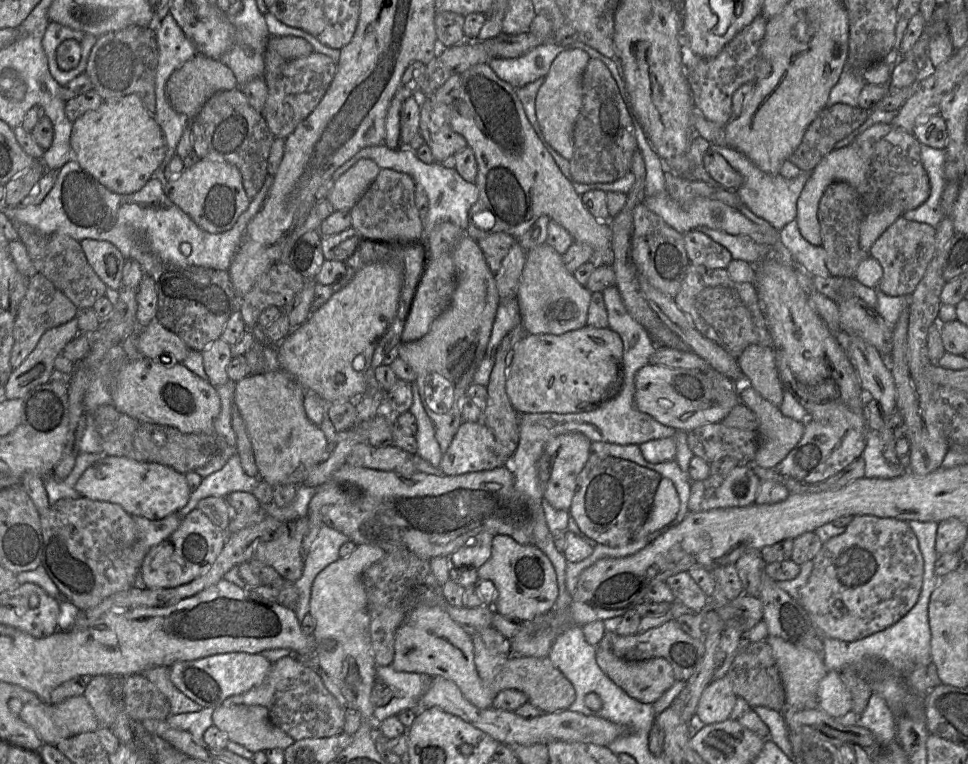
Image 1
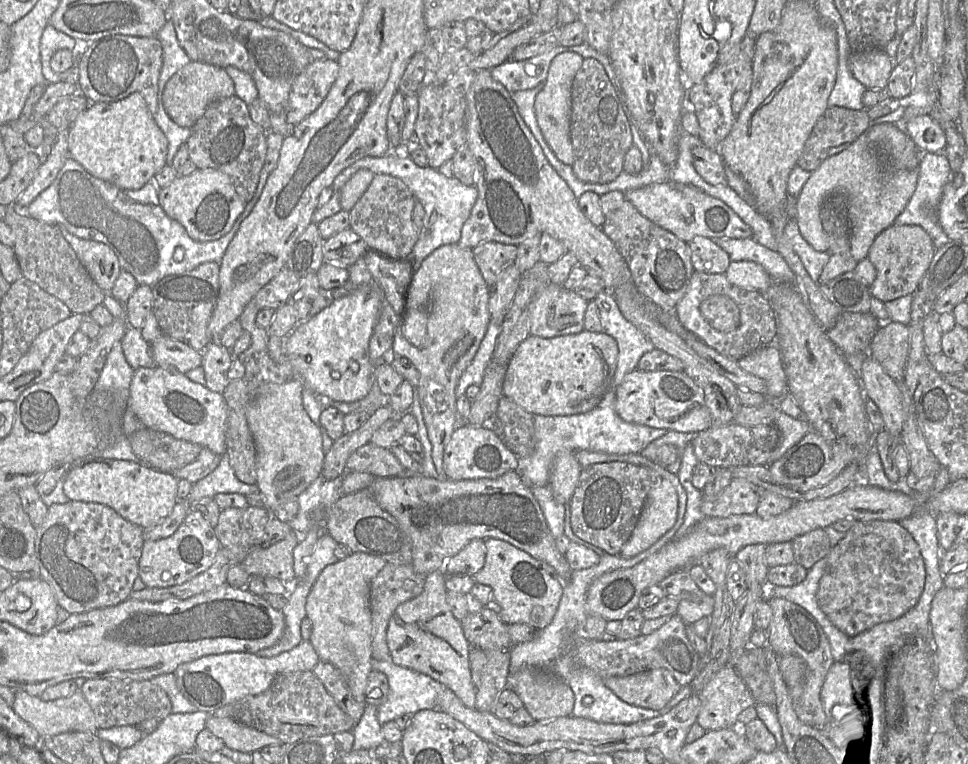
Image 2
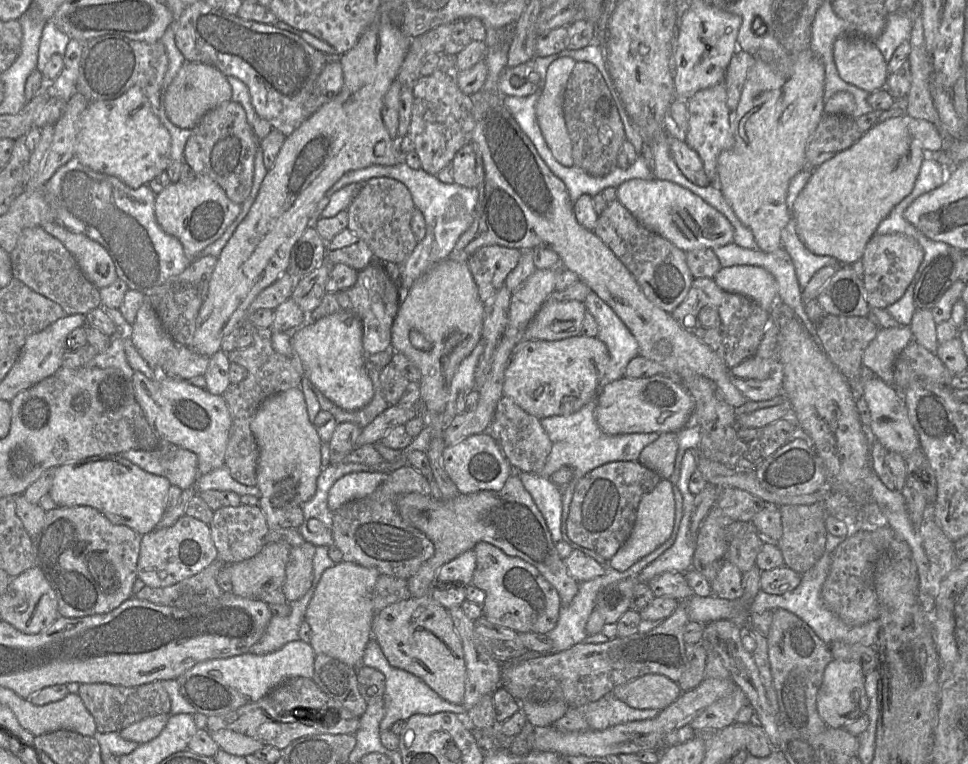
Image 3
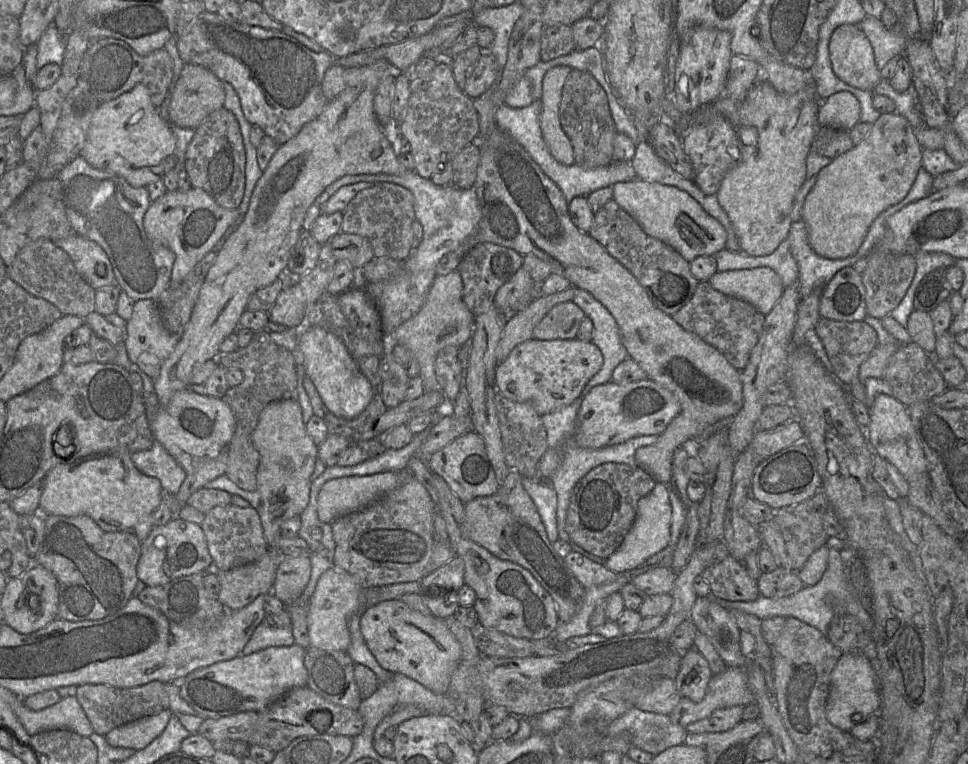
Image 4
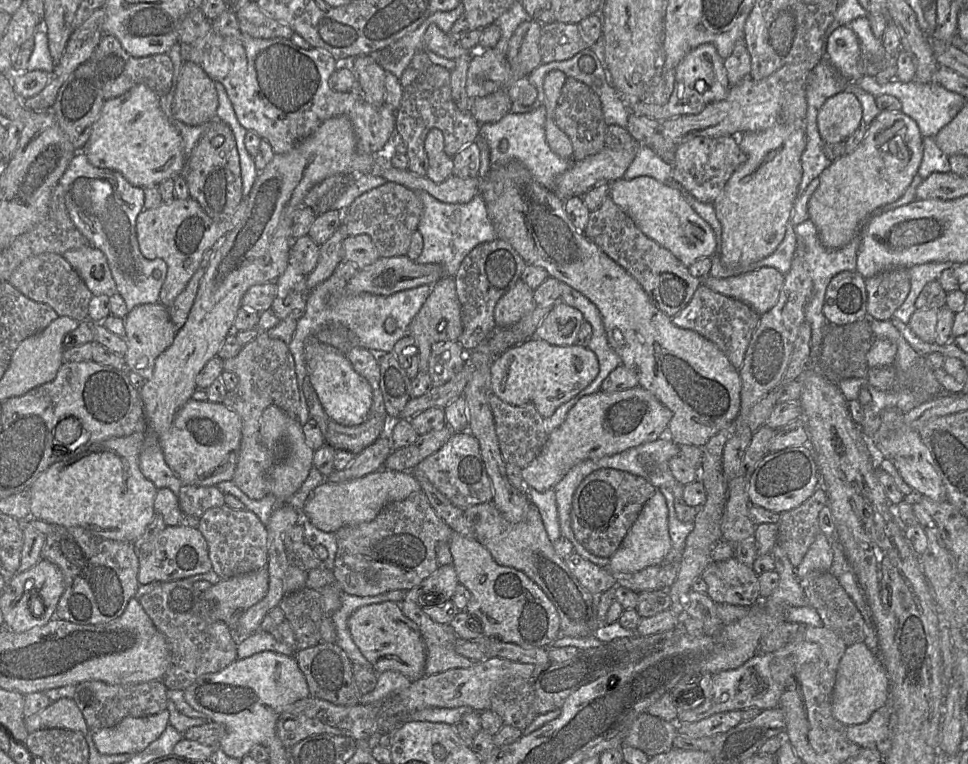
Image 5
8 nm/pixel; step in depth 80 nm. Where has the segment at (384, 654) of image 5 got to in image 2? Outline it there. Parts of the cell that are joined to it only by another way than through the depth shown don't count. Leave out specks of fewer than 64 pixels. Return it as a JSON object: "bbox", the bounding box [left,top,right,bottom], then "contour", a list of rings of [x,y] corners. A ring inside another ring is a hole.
{"bbox":[387,570,477,708],"contour":[[[436,570],[426,577],[424,589],[420,595],[400,604],[391,616],[387,627],[387,644],[390,659],[399,666],[430,676],[443,686],[452,690],[468,708],[475,708],[477,688],[472,682],[469,666],[469,646],[460,622],[454,618],[446,601],[445,573]]]}

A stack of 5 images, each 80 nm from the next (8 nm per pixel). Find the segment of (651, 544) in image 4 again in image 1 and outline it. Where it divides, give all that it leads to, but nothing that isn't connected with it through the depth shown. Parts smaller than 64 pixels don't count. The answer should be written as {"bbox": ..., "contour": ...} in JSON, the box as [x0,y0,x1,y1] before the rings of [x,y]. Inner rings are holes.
{"bbox":[633,478,680,540],"contour":[[[662,478],[655,493],[650,513],[633,540],[641,540],[672,522],[679,511],[680,500],[670,479]]]}

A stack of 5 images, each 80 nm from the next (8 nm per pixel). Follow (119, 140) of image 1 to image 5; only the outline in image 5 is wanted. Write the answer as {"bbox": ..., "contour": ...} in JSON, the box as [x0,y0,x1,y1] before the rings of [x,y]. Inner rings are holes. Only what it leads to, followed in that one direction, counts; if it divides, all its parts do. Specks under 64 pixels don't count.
{"bbox":[82,84,184,188],"contour":[[[137,84],[124,94],[104,101],[87,143],[82,148],[89,162],[99,168],[119,172],[132,185],[145,188],[179,175],[184,165],[182,138],[160,107],[160,98],[145,84]]]}

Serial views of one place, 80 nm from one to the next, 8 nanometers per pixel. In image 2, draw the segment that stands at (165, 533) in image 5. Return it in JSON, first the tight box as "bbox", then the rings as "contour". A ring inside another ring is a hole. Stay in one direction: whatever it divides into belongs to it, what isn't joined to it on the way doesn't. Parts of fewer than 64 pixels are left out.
{"bbox":[138,512,220,588],"contour":[[[188,512],[173,535],[160,540],[144,541],[138,565],[138,577],[148,588],[181,585],[209,569],[220,548],[214,528],[199,512]]]}

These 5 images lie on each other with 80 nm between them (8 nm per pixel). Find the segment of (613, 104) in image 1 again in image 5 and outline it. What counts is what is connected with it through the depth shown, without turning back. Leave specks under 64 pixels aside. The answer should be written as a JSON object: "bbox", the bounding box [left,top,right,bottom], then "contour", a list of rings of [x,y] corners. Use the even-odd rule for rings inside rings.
{"bbox":[555,77,608,161],"contour":[[[567,77],[555,110],[555,123],[569,137],[573,146],[572,160],[578,161],[600,152],[605,145],[608,125],[605,123],[600,97],[586,84],[572,77]]]}

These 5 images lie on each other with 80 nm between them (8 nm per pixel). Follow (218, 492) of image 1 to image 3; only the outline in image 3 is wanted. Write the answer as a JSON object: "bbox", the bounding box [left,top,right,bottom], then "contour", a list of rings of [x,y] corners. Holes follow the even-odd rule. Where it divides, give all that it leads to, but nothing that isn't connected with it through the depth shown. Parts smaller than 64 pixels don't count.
{"bbox":[195,467,260,499],"contour":[[[227,467],[215,469],[212,472],[201,475],[195,483],[196,495],[209,490],[234,492],[239,496],[252,495],[260,499],[260,490],[255,486],[246,486],[234,480]]]}

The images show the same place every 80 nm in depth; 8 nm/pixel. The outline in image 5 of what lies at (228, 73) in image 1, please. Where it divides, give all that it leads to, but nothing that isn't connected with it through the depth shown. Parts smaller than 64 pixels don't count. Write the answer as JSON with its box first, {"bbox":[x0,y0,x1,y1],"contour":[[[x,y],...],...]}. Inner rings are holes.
{"bbox":[172,62,218,125],"contour":[[[183,62],[172,101],[173,119],[201,125],[217,119],[218,97],[214,81],[193,62]]]}

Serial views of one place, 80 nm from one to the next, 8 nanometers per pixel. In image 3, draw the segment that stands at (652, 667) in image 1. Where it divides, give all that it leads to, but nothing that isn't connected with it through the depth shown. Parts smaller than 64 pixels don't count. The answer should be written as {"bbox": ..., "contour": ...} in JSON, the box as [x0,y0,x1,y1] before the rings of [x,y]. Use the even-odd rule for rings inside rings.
{"bbox":[612,674,682,710],"contour":[[[647,674],[616,686],[612,694],[636,709],[664,710],[682,694],[677,682],[661,674]]]}

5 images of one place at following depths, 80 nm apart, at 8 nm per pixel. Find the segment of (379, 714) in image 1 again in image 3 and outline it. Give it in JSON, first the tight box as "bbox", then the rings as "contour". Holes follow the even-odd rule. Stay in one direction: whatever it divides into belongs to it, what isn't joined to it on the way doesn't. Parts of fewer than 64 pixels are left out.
{"bbox":[361,640,462,732],"contour":[[[369,640],[361,663],[364,666],[379,670],[386,679],[384,693],[385,715],[380,722],[380,732],[389,730],[398,720],[406,721],[414,714],[432,715],[439,712],[454,712],[462,715],[461,707],[457,707],[441,698],[423,680],[405,670],[391,666],[376,640]]]}

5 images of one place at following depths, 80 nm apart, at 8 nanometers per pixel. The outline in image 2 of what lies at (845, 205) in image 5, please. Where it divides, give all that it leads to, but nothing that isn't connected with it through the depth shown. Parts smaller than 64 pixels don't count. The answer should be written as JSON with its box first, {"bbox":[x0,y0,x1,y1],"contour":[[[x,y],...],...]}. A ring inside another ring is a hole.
{"bbox":[794,133,918,262],"contour":[[[863,133],[848,148],[827,157],[803,185],[796,197],[794,218],[803,239],[816,251],[826,252],[829,248],[823,229],[820,211],[825,200],[834,193],[844,192],[848,197],[851,254],[858,262],[868,256],[869,249],[877,236],[894,224],[913,195],[918,180],[918,169],[895,171],[883,168],[870,150],[867,133]]]}

